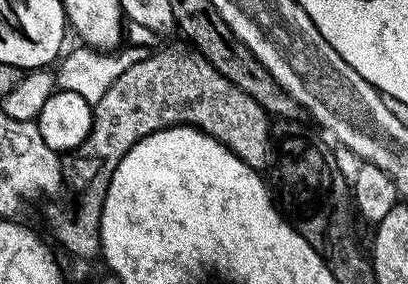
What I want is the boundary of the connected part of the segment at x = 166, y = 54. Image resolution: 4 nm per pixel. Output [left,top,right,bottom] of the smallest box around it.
[49,49,273,261]

